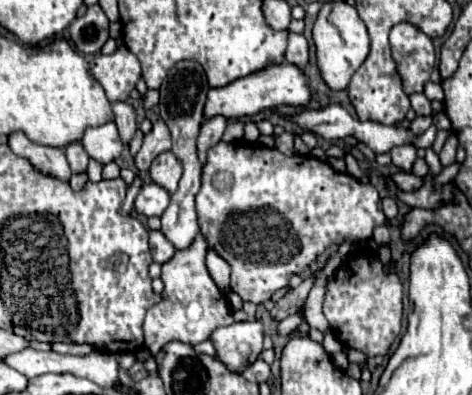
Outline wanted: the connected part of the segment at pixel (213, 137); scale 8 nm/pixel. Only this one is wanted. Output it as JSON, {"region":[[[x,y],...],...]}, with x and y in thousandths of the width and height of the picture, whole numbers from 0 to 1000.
{"region":[[[462,294],[449,299],[445,309],[432,309],[432,314],[428,314],[424,339],[419,339],[419,359],[415,359],[415,370],[419,370],[419,400],[424,400],[428,415],[436,415],[441,380],[453,375],[453,370],[466,359],[479,314],[483,314],[479,299],[462,299]]]}

